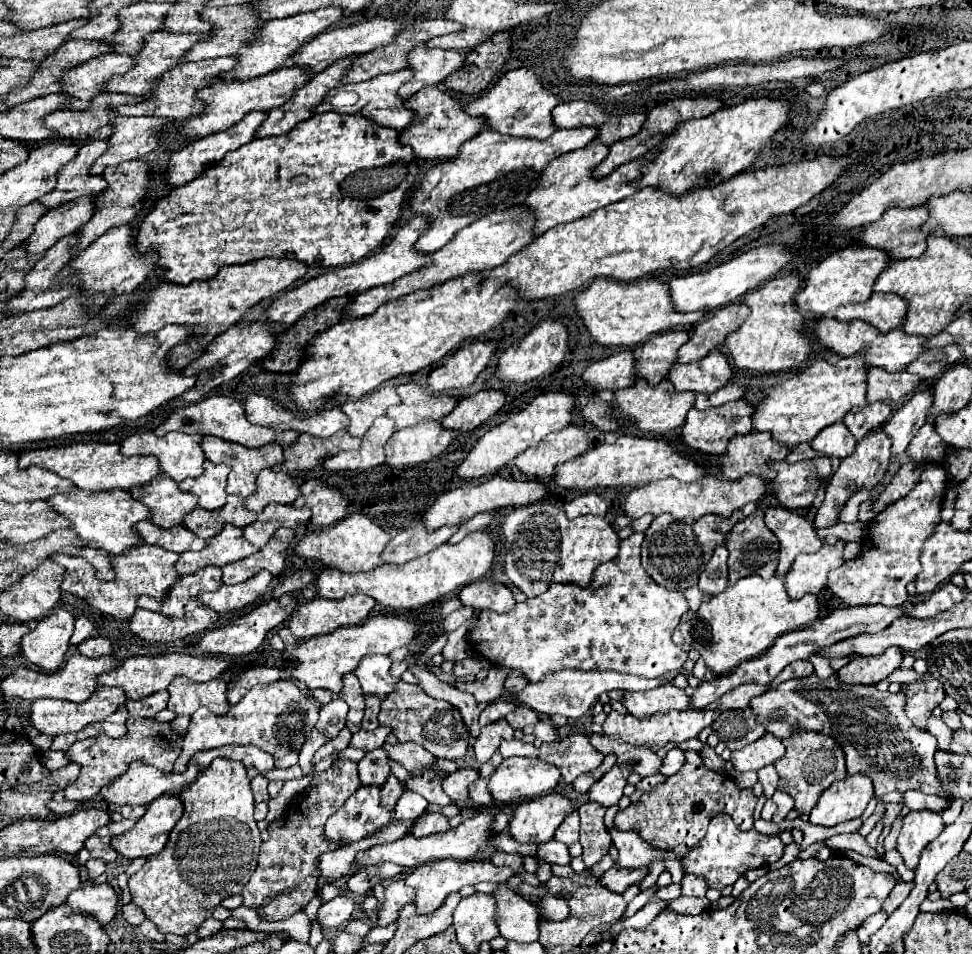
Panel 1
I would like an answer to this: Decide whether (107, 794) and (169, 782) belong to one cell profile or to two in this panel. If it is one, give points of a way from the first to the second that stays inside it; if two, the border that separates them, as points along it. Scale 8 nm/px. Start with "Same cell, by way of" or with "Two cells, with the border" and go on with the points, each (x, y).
Same cell, by way of (138, 782)

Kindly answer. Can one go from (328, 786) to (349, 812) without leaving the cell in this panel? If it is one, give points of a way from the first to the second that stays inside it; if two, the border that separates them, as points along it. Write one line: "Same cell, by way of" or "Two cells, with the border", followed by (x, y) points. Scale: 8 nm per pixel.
Two cells, with the border (341, 846), (338, 843), (334, 843), (334, 841), (326, 839), (324, 827), (326, 821), (346, 803), (350, 795), (355, 793), (361, 785)

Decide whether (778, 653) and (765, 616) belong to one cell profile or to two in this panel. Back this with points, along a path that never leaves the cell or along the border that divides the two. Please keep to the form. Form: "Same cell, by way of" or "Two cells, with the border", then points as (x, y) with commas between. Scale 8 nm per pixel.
Two cells, with the border (740, 664), (764, 655), (776, 642), (776, 639), (779, 639), (782, 635), (789, 634), (792, 631), (803, 630), (805, 626), (811, 626)

